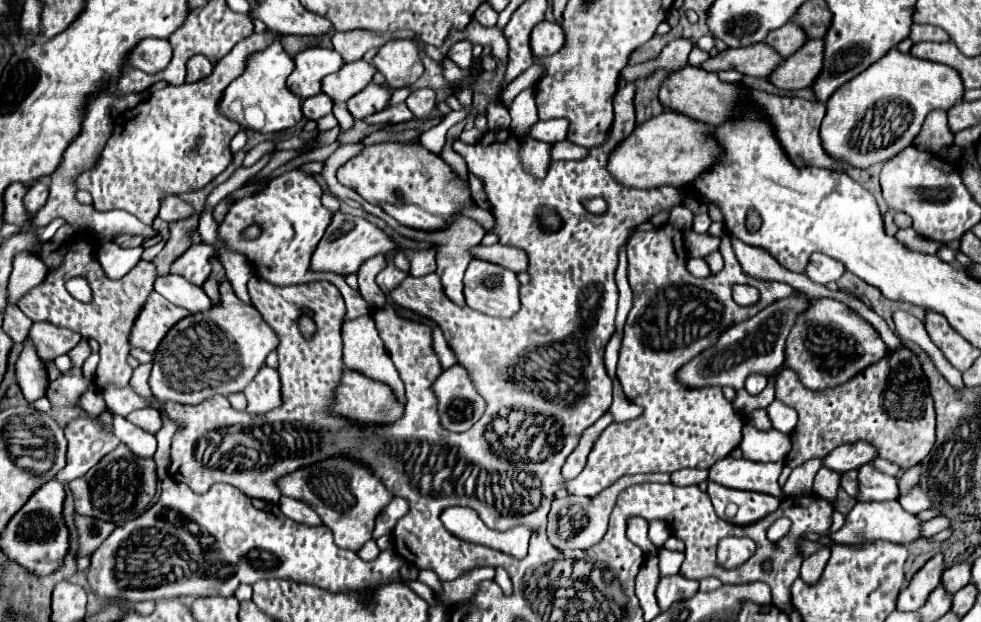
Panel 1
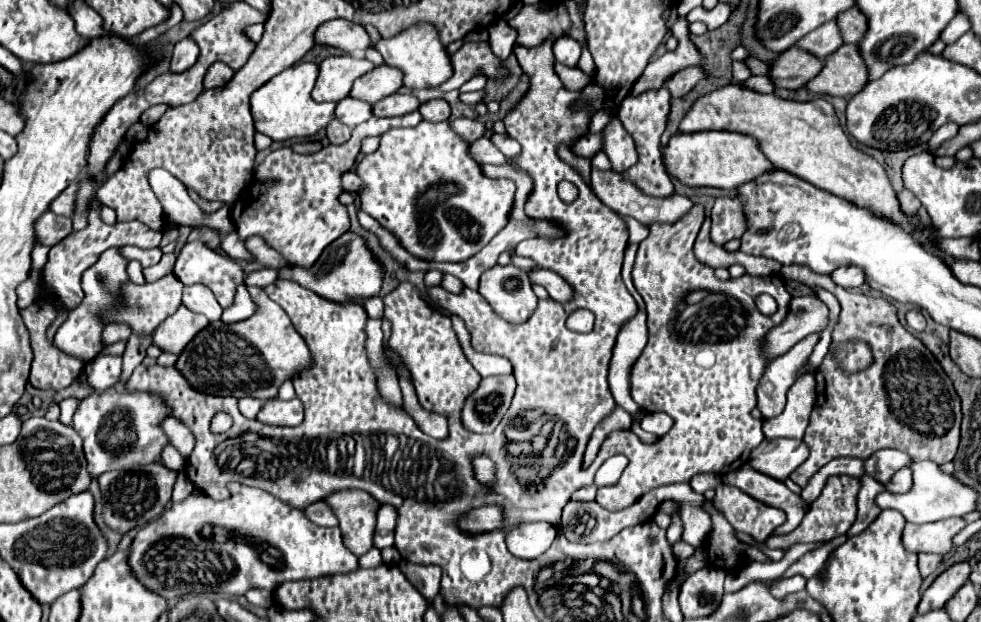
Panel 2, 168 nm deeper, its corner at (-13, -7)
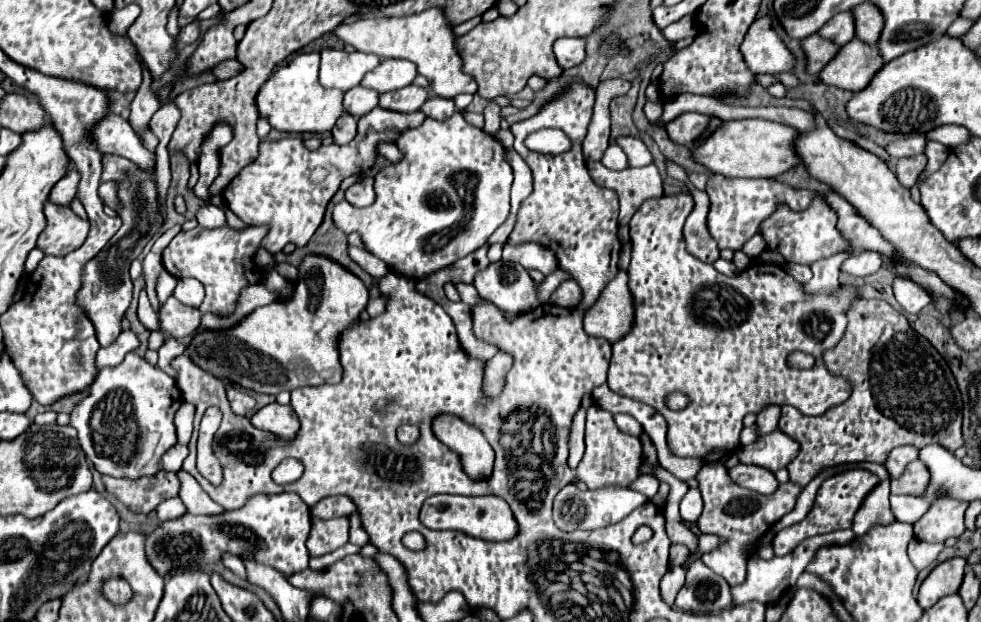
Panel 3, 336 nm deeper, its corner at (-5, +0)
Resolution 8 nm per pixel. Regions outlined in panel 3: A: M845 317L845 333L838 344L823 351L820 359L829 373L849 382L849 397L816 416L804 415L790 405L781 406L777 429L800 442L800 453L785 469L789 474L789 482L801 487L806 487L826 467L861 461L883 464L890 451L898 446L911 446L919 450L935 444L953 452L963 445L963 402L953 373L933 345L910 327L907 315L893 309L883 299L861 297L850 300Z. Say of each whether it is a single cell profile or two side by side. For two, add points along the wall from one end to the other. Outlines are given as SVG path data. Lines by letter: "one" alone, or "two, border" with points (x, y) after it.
A: one

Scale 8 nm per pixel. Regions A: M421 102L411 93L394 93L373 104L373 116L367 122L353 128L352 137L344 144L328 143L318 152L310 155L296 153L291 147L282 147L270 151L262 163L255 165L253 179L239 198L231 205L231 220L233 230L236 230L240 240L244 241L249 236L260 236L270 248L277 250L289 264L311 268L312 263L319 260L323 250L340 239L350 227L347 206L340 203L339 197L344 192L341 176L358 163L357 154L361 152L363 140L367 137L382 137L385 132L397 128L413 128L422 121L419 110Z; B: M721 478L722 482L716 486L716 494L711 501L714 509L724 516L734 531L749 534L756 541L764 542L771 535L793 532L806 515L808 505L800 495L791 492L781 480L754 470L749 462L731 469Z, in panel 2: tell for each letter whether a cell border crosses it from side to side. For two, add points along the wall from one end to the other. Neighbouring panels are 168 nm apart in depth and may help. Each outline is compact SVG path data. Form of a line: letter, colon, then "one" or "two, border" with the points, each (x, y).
A: two, border (416, 111), (397, 116), (373, 116)
B: two, border (721, 483), (739, 487), (756, 499), (784, 512), (785, 521), (771, 534)

